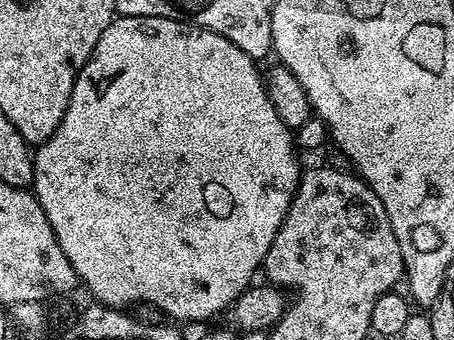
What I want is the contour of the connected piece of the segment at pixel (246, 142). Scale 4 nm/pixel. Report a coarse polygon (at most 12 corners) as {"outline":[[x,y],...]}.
{"outline":[[113,18],[31,190],[103,306],[200,323],[302,167],[257,60]]}

